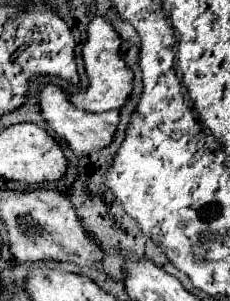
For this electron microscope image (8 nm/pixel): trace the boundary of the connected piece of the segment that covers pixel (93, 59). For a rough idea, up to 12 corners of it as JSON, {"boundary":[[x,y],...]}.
{"boundary":[[96,16],[82,50],[88,90],[70,94],[84,112],[120,110],[134,74],[122,38]]}

